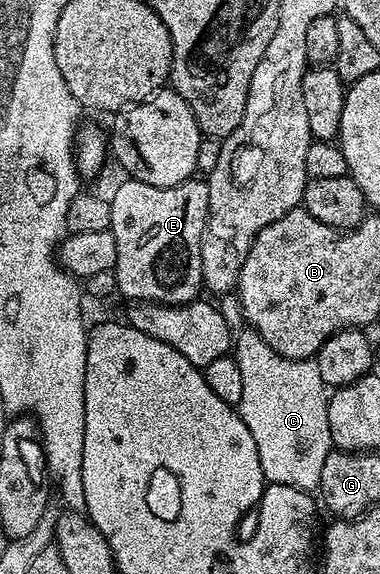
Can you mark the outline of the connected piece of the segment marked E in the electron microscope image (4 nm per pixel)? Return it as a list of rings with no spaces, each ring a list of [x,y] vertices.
[[[124,178],[124,181],[116,188],[116,193],[110,196],[112,207],[112,224],[110,231],[114,234],[114,242],[118,246],[118,258],[116,259],[116,292],[124,295],[128,302],[143,302],[146,304],[191,304],[193,300],[201,295],[204,288],[204,275],[202,274],[202,254],[200,243],[204,237],[204,226],[208,222],[208,190],[209,185],[203,184],[199,178],[184,181],[178,186],[163,188],[162,186],[150,186],[141,180]]]

